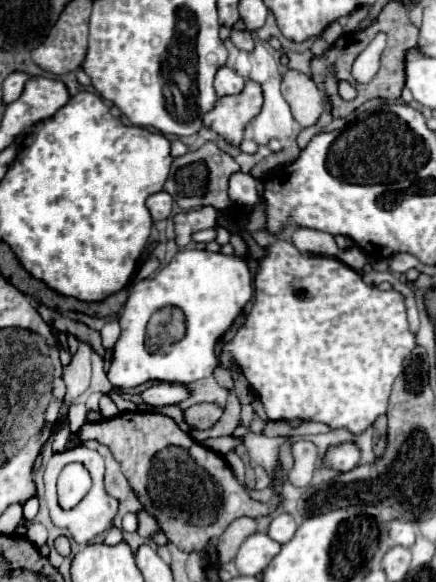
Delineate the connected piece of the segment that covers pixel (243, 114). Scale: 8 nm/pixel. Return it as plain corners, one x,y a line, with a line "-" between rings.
247,81
243,93
221,97
211,113
203,119
205,127
219,133
227,143
239,147
243,141
245,125
261,111
263,91
255,81

